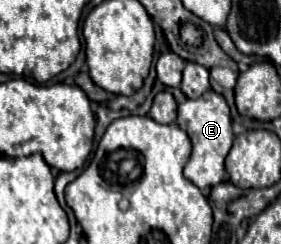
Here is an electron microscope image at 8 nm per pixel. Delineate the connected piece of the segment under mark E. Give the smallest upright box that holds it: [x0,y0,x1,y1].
[178,91,234,189]

